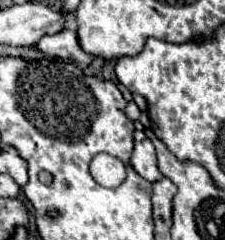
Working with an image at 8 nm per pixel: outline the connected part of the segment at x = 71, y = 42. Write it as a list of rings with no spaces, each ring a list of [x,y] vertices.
[[[63,29],[55,35],[47,35],[41,37],[39,43],[35,45],[37,51],[47,53],[51,57],[59,57],[63,61],[73,61],[73,63],[81,63],[81,65],[89,65],[95,57],[83,53],[83,49],[79,47],[77,41],[77,33],[73,29]]]

